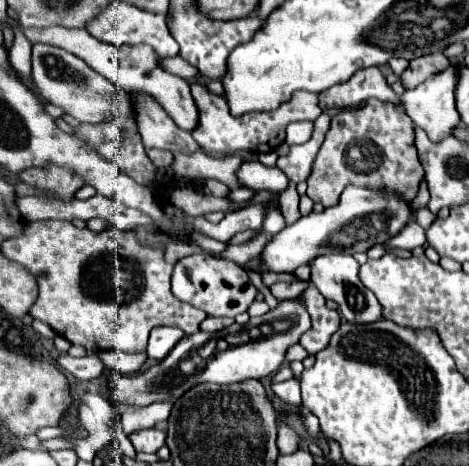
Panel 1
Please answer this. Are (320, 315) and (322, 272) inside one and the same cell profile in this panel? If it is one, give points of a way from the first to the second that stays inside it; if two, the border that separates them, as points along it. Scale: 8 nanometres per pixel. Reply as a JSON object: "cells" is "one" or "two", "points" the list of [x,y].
{"cells":"two","points":[[309,283],[313,284],[319,290],[319,293],[321,293],[321,295],[323,295],[323,297],[326,300]]}

